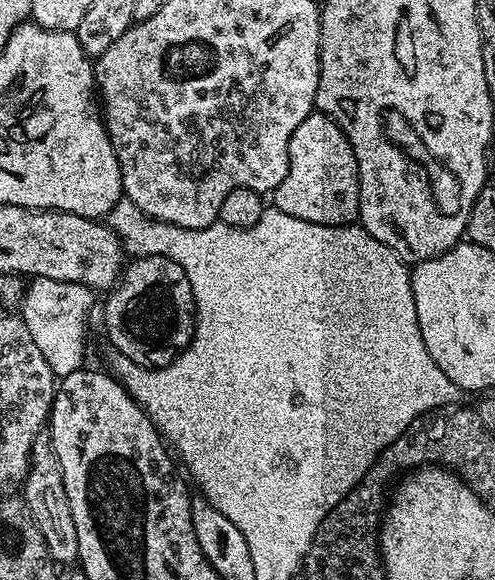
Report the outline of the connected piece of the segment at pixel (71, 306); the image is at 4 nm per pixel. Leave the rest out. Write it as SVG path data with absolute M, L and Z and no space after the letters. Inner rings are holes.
M33 276L29 280L30 285L27 287L24 297L22 299L22 309L20 308L20 316L23 321L23 323L26 325L26 329L30 332L30 337L34 340L34 345L37 346L39 350L42 352L42 357L46 358L46 363L50 365L50 369L52 371L52 374L55 375L57 378L64 378L66 376L69 376L70 373L74 373L76 371L79 371L83 368L84 361L84 341L86 339L86 321L88 319L88 315L92 309L92 305L94 303L94 299L96 299L95 292L89 290L88 287L84 285L79 285L78 282L68 282L68 281L57 281L57 280L51 280L48 277L42 277L38 278L36 276Z

